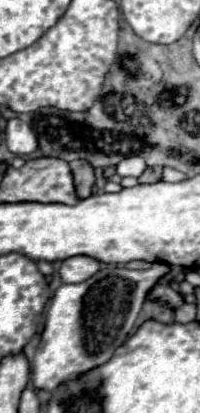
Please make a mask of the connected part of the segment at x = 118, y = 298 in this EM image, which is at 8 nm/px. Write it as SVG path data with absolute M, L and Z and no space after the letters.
M152 263L146 271L104 267L94 277L78 285L60 285L50 301L40 345L32 361L34 389L54 391L62 383L78 379L86 371L108 363L112 353L132 333L148 291L168 273L168 263Z

